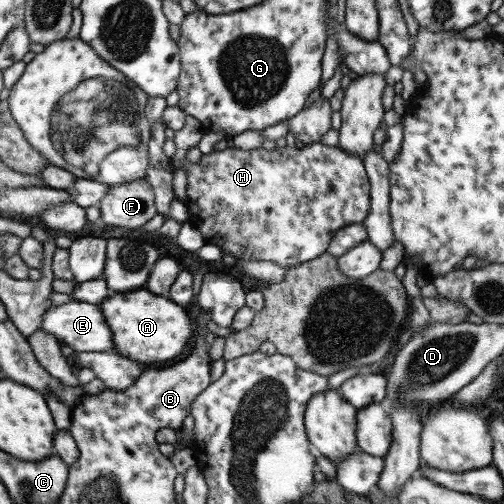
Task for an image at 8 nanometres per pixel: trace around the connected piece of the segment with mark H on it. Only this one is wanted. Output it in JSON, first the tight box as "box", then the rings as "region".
{"box":[184,142,370,269],"region":[[[320,142],[303,145],[301,149],[285,146],[271,150],[262,147],[252,151],[231,147],[221,151],[211,150],[210,153],[202,155],[197,162],[184,160],[187,178],[187,200],[185,205],[190,211],[190,218],[187,222],[201,232],[207,244],[220,246],[226,253],[231,254],[236,259],[269,260],[269,262],[275,262],[284,269],[295,268],[299,264],[307,263],[309,260],[317,259],[319,255],[323,255],[323,252],[326,252],[329,247],[331,236],[334,236],[339,228],[359,225],[362,223],[363,218],[366,218],[367,212],[370,210],[370,182],[367,182],[363,165],[362,159],[343,152],[343,149],[339,146],[328,146]]]}

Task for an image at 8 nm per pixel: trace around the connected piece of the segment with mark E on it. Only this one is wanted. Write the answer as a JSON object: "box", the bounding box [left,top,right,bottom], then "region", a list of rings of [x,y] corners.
{"box":[41,301,117,353],"region":[[[73,301],[61,306],[51,306],[43,314],[43,326],[41,329],[57,337],[59,342],[69,345],[73,350],[80,352],[109,352],[117,353],[117,345],[113,338],[113,329],[111,329],[107,317],[103,313],[101,305],[91,304],[83,301]]]}

